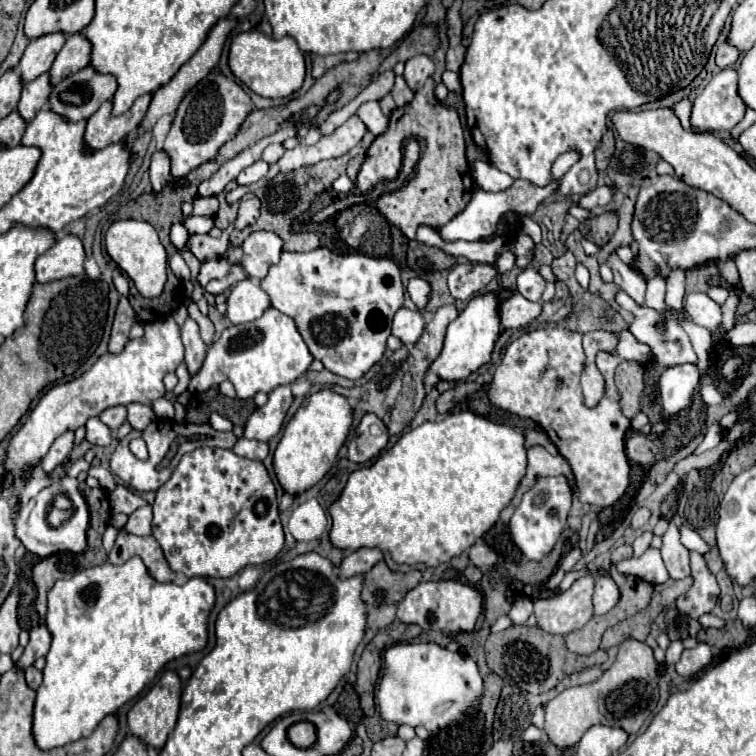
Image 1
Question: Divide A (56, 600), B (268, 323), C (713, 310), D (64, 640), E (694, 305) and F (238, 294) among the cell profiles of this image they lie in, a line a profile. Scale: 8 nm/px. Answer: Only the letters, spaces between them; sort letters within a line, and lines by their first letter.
A D
B
C E
F

